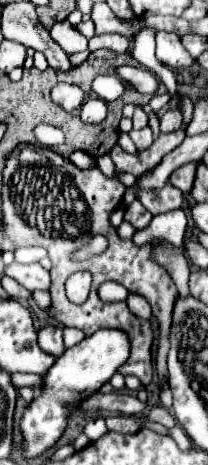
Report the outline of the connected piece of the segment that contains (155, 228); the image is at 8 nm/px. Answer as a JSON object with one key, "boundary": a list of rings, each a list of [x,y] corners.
{"boundary":[[[182,210],[156,214],[148,228],[144,228],[142,232],[136,232],[132,236],[132,242],[136,246],[142,246],[148,240],[162,238],[162,240],[168,240],[168,242],[172,242],[176,246],[182,246],[184,232],[186,232],[186,222],[188,222],[188,218],[186,218],[186,214]]]}

